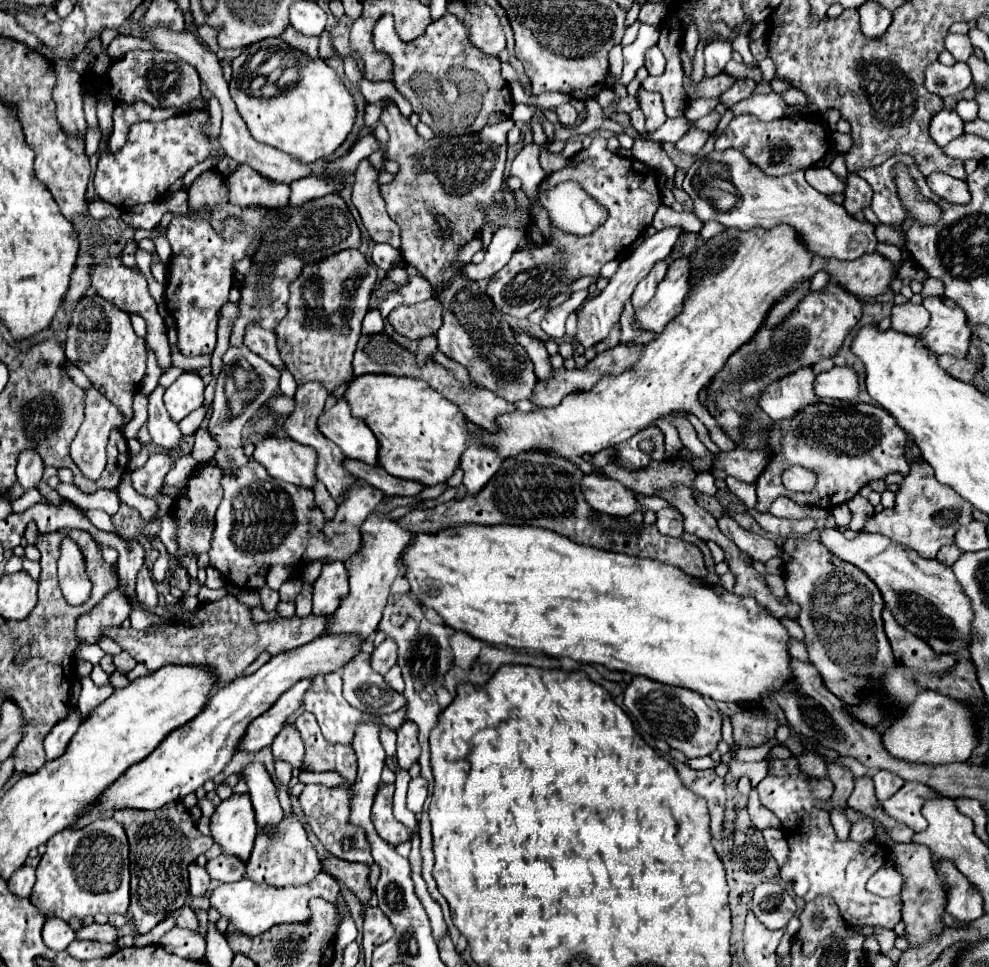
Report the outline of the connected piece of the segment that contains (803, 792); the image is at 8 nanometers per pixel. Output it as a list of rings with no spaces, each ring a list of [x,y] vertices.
[[[796,772],[782,778],[766,776],[756,790],[760,802],[778,816],[780,828],[786,834],[790,854],[780,866],[780,878],[792,886],[792,892],[804,902],[810,902],[816,896],[832,896],[840,908],[840,916],[852,926],[868,924],[894,930],[900,922],[900,896],[880,898],[866,890],[868,878],[882,866],[882,858],[888,858],[888,848],[880,848],[876,840],[856,844],[852,840],[836,838],[828,812],[818,804],[832,796],[834,784],[828,778],[812,778],[804,772]]]

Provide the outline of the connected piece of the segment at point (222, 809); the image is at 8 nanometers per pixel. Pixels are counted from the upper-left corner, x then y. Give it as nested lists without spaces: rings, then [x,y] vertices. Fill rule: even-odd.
[[[234,794],[228,800],[224,800],[210,818],[210,832],[212,840],[220,844],[222,854],[236,856],[242,862],[246,862],[258,832],[250,796]]]

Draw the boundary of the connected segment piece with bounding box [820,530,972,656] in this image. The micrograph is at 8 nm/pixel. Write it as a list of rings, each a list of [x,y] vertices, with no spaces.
[[[822,530],[822,544],[840,560],[858,566],[882,592],[886,608],[896,620],[908,628],[908,632],[920,636],[936,652],[948,652],[962,656],[968,646],[972,608],[956,582],[952,568],[938,562],[916,556],[910,548],[904,548],[886,536],[858,532],[858,538],[848,540],[840,530]]]

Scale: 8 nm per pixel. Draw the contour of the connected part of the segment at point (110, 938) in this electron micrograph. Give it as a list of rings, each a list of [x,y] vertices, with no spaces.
[[[84,924],[80,930],[76,930],[76,940],[116,942],[116,928],[110,924]]]

